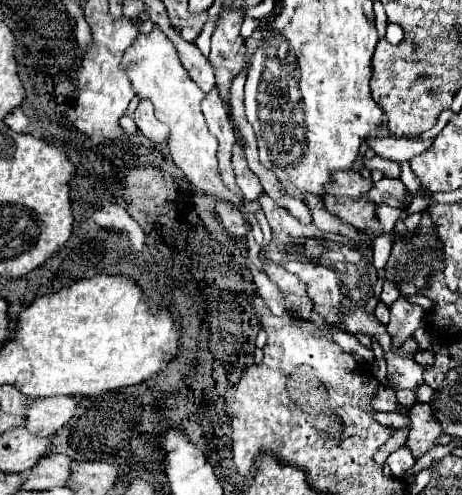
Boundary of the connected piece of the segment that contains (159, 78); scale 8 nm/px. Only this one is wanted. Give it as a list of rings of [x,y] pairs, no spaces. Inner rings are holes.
[[[153,26],[153,30],[147,36],[137,34],[137,40],[131,44],[131,48],[125,52],[121,60],[121,68],[127,72],[135,96],[139,100],[149,100],[155,106],[157,120],[169,126],[171,130],[169,152],[171,152],[173,162],[185,172],[187,180],[203,192],[215,196],[217,200],[239,206],[241,200],[223,186],[221,176],[217,172],[217,146],[219,144],[215,136],[207,130],[207,124],[199,106],[205,93],[191,80],[189,72],[183,68],[173,42],[157,26]]]

